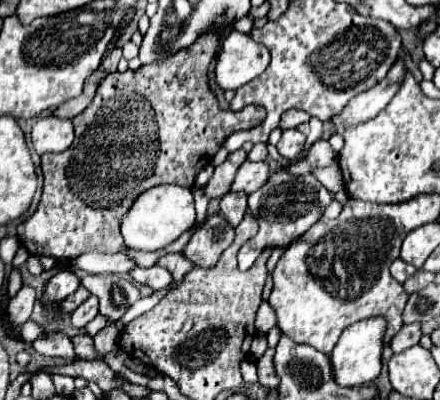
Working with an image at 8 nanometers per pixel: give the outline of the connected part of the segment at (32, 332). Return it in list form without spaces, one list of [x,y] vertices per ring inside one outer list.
[[[30,320],[30,322],[26,322],[26,324],[20,326],[20,338],[26,340],[26,342],[34,342],[42,334],[44,334],[44,330],[42,330],[42,326],[38,322]]]

